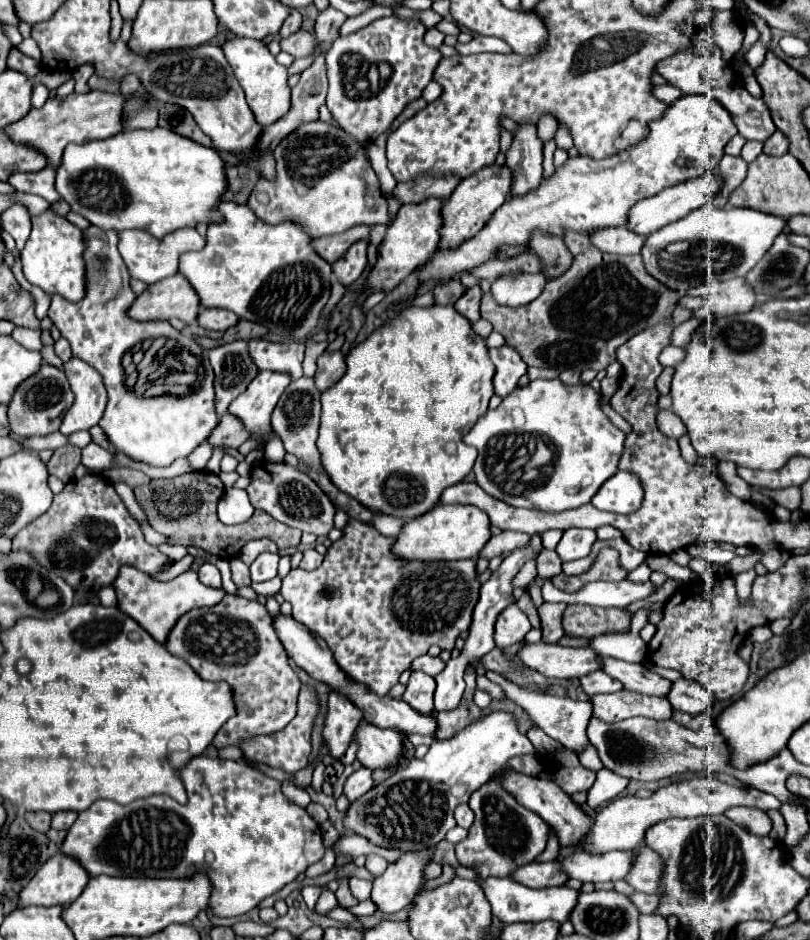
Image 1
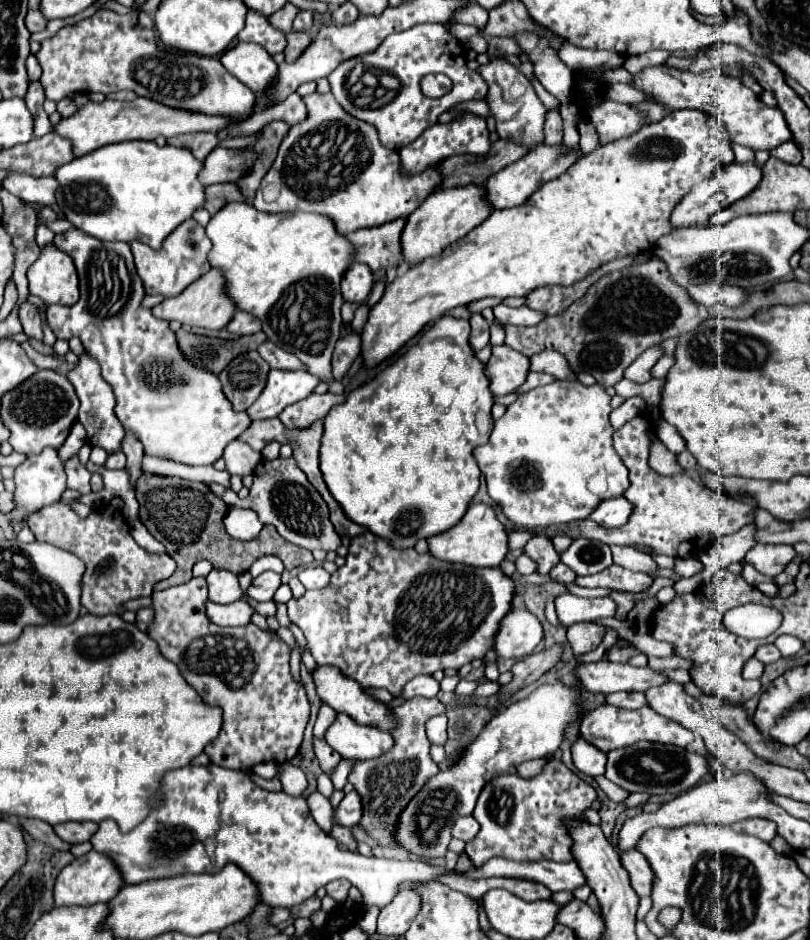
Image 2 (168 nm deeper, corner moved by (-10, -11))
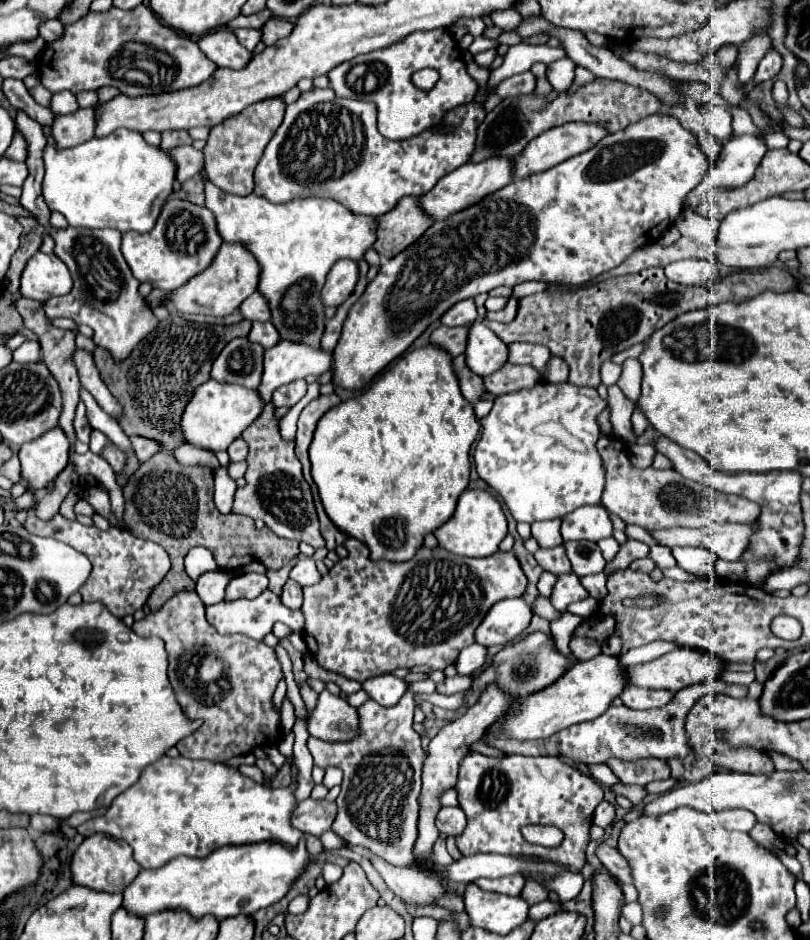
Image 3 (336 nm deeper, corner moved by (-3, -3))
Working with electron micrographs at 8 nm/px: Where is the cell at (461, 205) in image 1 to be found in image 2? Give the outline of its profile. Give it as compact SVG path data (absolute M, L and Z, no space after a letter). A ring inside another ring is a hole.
M549 145L537 147L537 151L529 151L517 163L509 165L509 167L501 169L499 173L495 173L493 177L489 177L485 183L485 199L489 201L489 205L493 209L517 207L521 203L525 203L543 183L565 173L577 159L579 159L579 151L569 151L563 145L561 147L549 147Z

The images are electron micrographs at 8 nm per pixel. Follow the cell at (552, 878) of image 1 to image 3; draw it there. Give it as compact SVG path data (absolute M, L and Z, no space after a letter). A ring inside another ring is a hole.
M508 875L508 877L500 877L500 879L478 879L476 885L484 891L496 891L502 895L516 897L524 887L524 879L522 879L522 875Z

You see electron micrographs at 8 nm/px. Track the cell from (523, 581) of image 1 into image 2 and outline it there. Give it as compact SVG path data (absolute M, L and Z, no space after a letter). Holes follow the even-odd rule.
M545 537L529 539L523 553L537 563L537 573L539 575L549 575L549 571L559 563L559 555L553 549L551 539L545 539Z

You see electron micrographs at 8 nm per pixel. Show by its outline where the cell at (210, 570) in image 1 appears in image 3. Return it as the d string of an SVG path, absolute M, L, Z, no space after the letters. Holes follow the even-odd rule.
M216 571L216 573L204 573L196 581L196 593L202 599L204 605L214 605L224 601L226 583L232 579L228 571Z

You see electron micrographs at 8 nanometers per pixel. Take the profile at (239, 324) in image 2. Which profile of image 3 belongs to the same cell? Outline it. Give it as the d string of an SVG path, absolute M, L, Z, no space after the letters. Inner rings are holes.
M258 291L240 305L240 313L250 321L270 321L270 307L266 303L266 297Z

